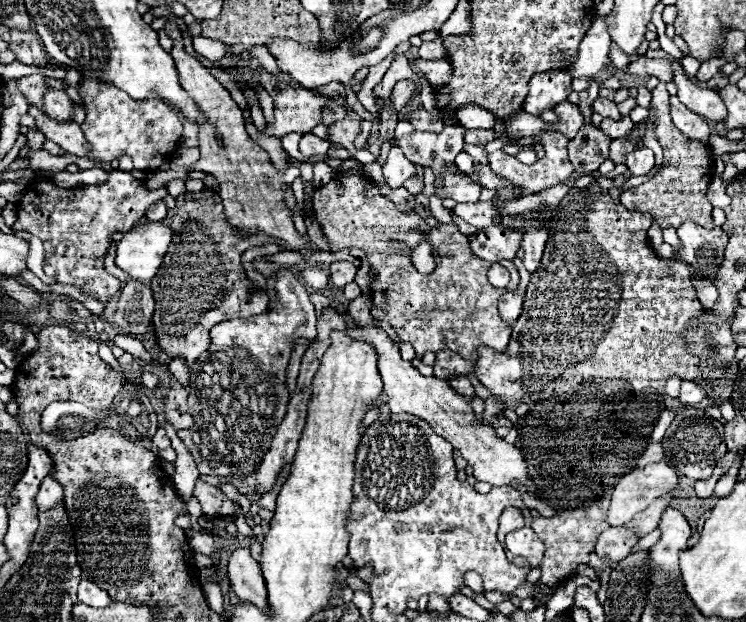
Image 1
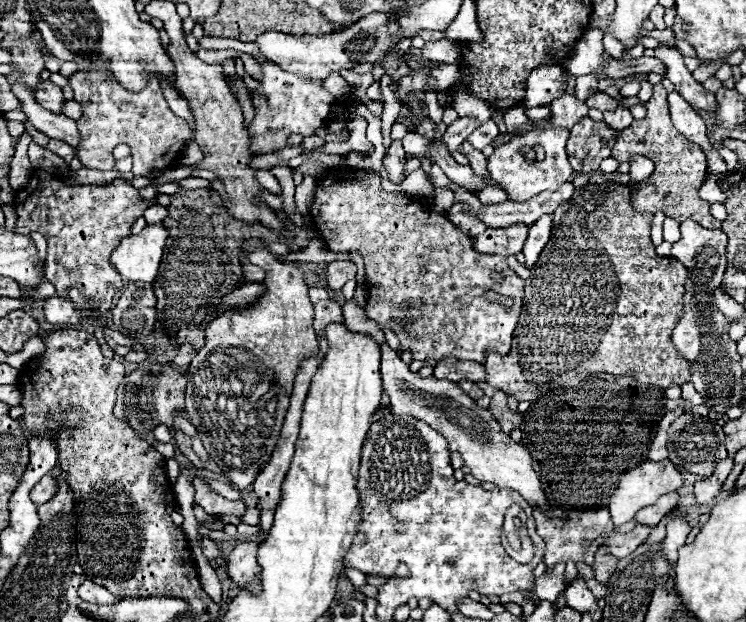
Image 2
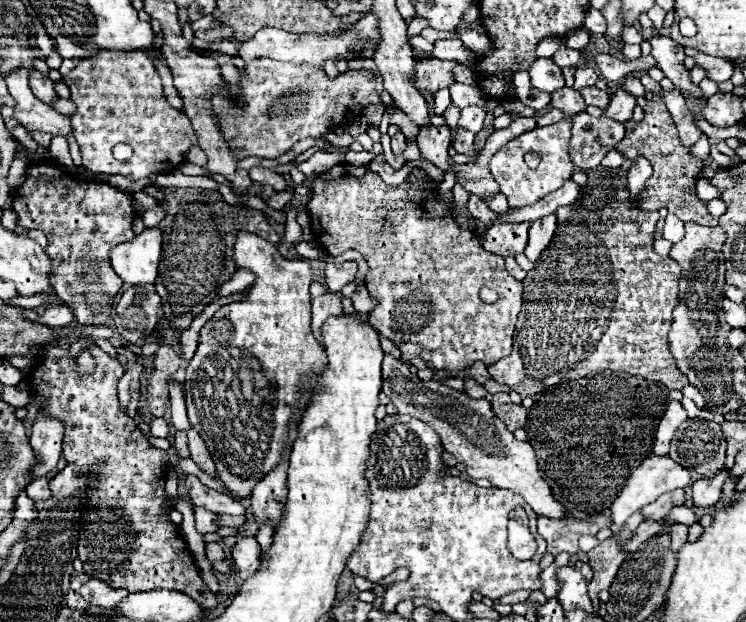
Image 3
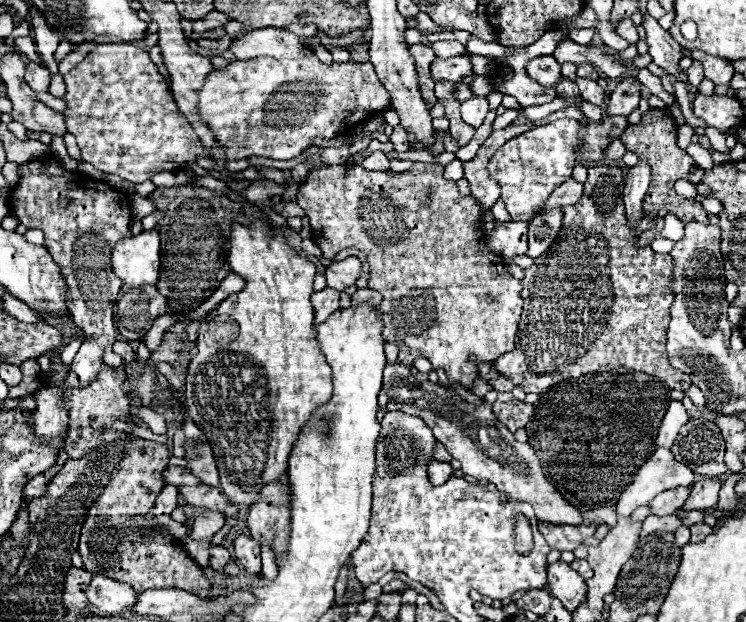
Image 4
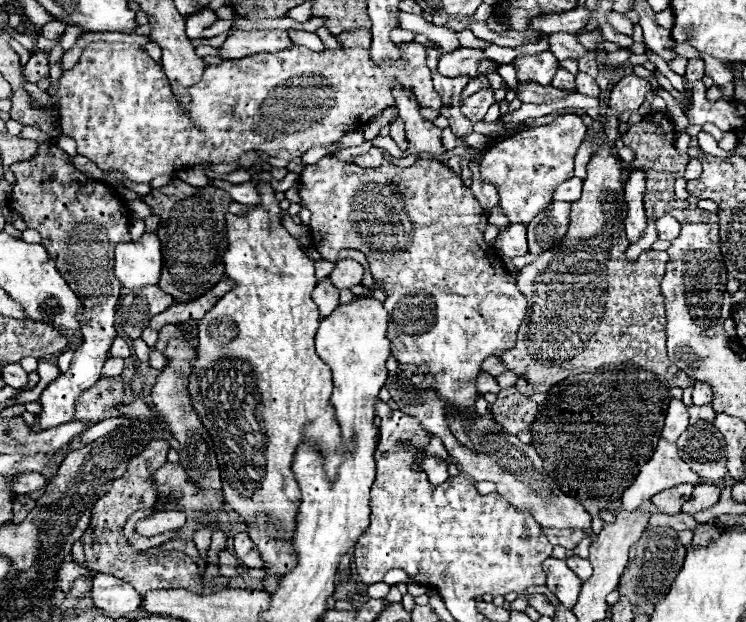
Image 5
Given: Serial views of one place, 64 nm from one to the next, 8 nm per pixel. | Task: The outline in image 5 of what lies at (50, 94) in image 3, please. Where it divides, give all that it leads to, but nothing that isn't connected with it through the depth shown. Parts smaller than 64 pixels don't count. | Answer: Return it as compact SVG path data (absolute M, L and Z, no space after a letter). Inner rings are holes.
M36 52L30 56L28 64L24 66L24 76L32 84L38 84L40 80L48 78L48 58L44 52Z

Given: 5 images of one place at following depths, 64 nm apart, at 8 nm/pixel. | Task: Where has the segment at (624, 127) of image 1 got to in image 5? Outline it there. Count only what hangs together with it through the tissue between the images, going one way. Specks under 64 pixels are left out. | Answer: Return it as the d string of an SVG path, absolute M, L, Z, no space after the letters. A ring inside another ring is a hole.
M626 74L614 88L610 94L610 108L618 110L618 114L622 112L632 112L638 110L640 104L646 100L646 94L652 92L652 88L648 86L646 80L634 76L634 74Z

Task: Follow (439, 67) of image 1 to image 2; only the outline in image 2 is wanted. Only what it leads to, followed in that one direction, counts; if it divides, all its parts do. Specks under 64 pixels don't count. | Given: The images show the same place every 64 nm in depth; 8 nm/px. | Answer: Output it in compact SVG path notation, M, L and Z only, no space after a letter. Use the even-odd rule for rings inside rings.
M438 64L430 70L430 76L436 80L436 92L450 88L460 80L460 68L458 64Z

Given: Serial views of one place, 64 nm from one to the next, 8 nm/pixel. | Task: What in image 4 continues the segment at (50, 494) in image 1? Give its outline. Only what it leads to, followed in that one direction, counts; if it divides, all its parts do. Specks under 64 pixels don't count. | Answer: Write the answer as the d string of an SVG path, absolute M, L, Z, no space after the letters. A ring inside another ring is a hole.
M38 474L24 486L24 496L28 496L28 498L42 498L46 494L46 486L48 486L48 480L42 474Z

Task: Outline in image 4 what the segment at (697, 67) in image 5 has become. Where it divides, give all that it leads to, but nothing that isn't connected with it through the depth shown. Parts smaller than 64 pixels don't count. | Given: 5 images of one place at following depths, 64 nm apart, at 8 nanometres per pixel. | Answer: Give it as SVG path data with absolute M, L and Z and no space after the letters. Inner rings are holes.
M694 60L694 64L688 68L688 82L692 86L698 86L704 80L704 72L702 72L702 64L698 60Z

